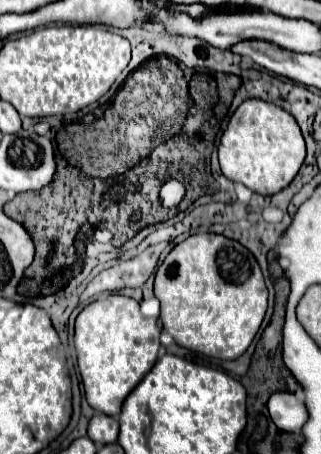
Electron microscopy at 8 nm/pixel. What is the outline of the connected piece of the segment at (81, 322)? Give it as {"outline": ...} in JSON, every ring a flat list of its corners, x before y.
{"outline":[[105,295,81,311,81,315,75,321,75,351,77,351,77,365,85,385,85,397,93,409,115,417,121,413,121,405,125,397,137,387,137,383,149,373,149,369,157,361,157,353,161,347,159,335,161,335,161,327,157,319,143,317,139,311,139,303,131,297]]}

